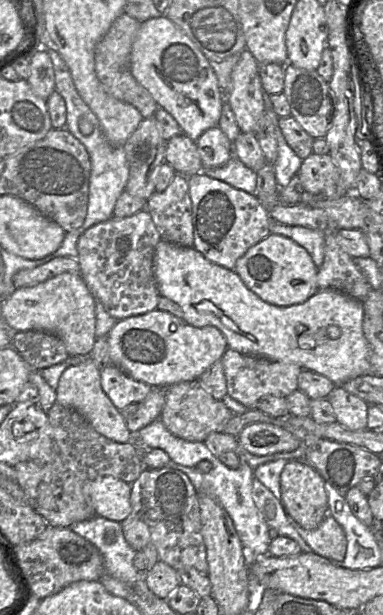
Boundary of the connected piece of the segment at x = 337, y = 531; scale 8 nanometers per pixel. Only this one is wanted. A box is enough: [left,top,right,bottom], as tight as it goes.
[289,514,347,561]

